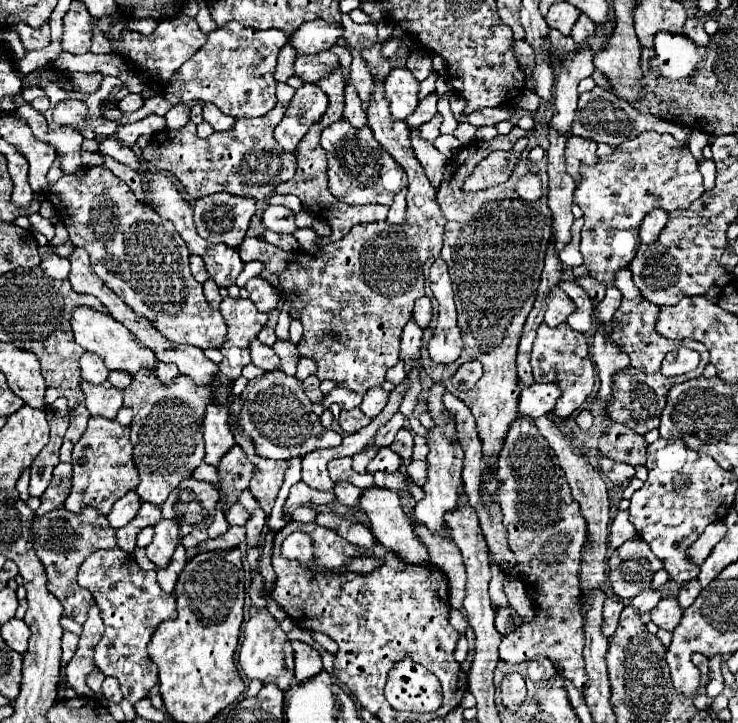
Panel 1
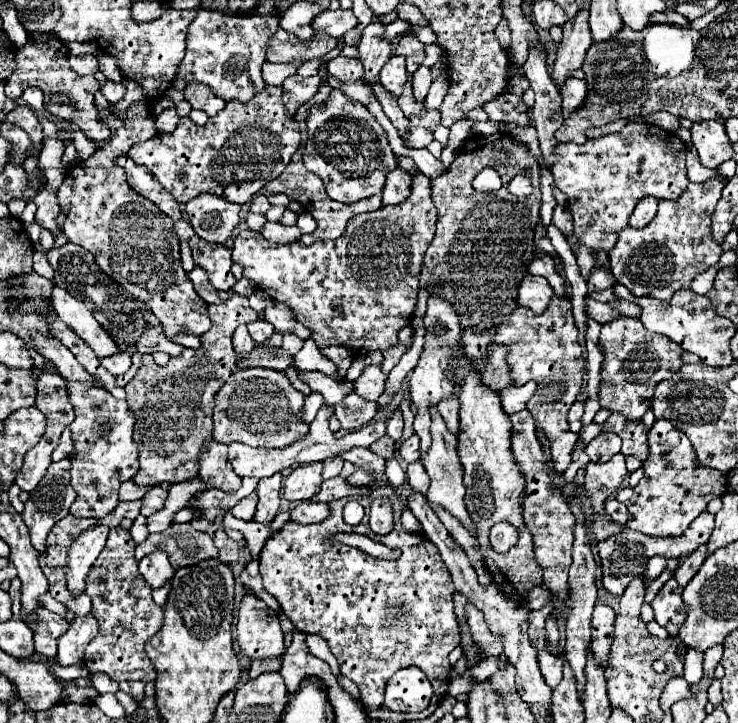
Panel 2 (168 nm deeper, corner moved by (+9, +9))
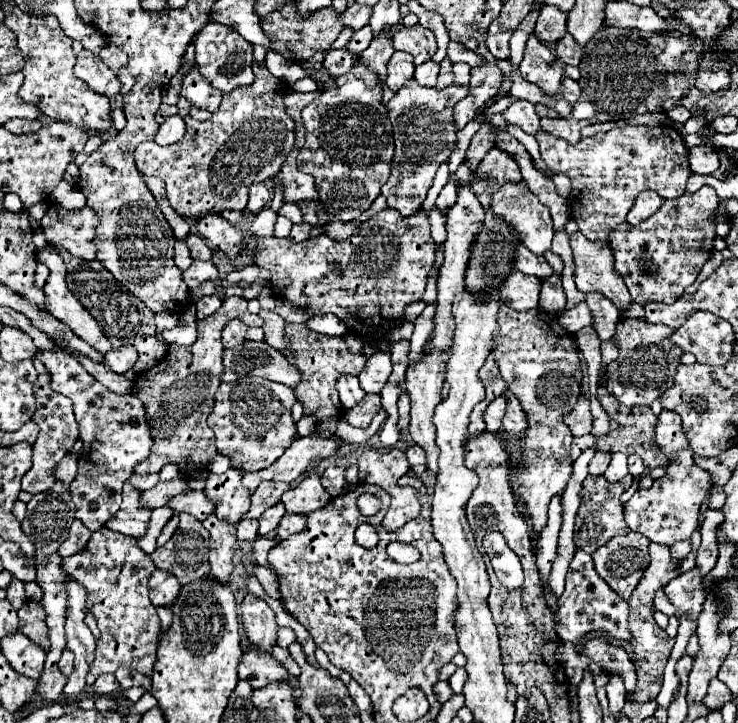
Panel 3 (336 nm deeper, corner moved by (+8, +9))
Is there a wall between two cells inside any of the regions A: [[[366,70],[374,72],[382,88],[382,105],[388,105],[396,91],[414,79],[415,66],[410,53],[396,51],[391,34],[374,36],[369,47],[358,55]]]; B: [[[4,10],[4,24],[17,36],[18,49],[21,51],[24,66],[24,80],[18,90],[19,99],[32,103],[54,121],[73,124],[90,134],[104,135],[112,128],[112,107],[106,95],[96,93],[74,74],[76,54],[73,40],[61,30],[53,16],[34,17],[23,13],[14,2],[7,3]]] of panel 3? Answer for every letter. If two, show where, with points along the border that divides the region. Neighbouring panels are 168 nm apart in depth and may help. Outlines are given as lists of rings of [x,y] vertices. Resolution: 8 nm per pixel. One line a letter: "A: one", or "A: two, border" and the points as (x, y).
A: two, border (395, 49), (386, 63), (385, 79), (387, 85), (395, 92)
B: one

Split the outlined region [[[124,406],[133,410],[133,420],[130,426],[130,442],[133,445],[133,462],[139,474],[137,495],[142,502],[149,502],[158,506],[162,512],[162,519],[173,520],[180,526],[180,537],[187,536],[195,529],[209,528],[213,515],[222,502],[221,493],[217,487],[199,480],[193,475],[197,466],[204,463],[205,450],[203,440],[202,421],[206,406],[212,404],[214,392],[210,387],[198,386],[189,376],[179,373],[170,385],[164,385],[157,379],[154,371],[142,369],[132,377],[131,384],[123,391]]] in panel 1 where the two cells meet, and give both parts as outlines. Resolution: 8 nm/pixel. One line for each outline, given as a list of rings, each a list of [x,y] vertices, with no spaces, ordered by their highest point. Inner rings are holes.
[[[142,369],[132,377],[123,396],[124,406],[133,410],[130,442],[133,445],[133,462],[140,478],[137,495],[142,502],[149,502],[160,509],[171,491],[204,463],[202,421],[206,406],[213,402],[214,392],[210,387],[198,386],[189,376],[181,373],[173,383],[164,385],[154,371]]]
[[[191,475],[171,491],[160,509],[162,519],[173,520],[180,526],[182,538],[192,530],[209,528],[221,502],[221,493],[217,487]]]

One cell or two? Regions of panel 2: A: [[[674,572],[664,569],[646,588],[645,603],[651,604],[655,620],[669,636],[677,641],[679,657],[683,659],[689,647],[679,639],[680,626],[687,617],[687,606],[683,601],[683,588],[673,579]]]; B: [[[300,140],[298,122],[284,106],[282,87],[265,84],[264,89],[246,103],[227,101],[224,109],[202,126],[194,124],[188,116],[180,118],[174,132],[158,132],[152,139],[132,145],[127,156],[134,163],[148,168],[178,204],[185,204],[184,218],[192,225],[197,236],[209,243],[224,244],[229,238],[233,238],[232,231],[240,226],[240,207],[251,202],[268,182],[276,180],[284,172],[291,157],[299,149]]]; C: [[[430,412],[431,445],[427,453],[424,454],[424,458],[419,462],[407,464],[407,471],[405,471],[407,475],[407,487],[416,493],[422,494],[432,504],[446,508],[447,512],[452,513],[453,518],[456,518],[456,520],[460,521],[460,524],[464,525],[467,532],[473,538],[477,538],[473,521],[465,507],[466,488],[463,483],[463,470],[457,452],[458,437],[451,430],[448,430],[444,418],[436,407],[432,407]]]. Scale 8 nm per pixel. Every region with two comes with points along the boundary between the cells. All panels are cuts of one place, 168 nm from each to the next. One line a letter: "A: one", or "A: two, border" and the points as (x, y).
A: two, border (672, 578), (657, 592), (651, 603)
B: two, border (185, 204), (200, 193), (211, 193), (222, 196), (229, 202), (241, 205)
C: two, border (420, 461), (428, 478), (427, 497)

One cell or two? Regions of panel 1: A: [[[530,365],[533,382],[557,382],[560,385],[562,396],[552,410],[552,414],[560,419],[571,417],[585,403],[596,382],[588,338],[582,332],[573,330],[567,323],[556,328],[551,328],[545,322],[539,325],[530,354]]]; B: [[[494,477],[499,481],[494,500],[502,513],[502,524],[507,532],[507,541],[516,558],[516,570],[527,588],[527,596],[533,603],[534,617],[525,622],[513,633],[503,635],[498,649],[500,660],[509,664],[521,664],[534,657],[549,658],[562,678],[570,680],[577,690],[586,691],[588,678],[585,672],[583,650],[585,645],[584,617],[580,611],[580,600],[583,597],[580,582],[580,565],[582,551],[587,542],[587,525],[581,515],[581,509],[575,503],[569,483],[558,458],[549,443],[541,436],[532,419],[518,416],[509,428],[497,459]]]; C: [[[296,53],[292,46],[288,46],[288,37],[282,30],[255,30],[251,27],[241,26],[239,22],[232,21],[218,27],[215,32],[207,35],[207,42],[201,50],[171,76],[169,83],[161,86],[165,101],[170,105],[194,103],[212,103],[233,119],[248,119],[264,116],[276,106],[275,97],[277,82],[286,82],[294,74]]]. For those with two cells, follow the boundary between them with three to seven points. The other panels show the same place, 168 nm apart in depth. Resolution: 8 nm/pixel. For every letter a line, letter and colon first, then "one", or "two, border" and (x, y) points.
A: one
B: one
C: two, border (287, 45), (278, 52), (275, 60), (273, 76), (276, 82)

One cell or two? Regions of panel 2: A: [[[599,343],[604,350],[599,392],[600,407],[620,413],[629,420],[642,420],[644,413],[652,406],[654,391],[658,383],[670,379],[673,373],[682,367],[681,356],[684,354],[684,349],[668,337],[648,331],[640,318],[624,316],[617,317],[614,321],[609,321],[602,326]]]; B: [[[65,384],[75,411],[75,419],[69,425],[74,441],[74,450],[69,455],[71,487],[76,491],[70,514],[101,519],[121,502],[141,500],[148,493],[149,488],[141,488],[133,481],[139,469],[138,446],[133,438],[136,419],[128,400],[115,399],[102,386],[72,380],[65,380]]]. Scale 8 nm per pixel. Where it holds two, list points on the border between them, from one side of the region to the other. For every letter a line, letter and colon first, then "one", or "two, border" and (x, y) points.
A: one
B: two, border (132, 479), (125, 480), (120, 485), (118, 490), (120, 502)

